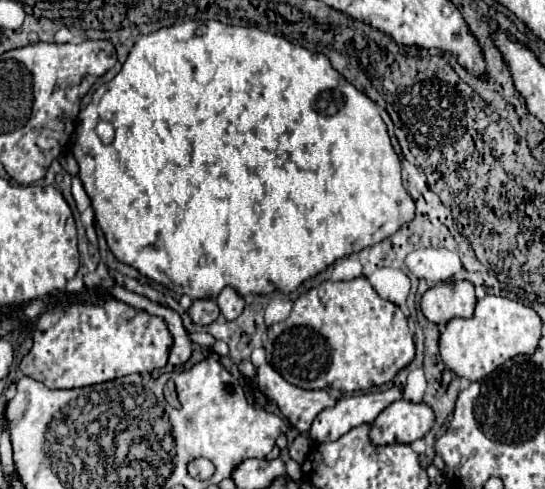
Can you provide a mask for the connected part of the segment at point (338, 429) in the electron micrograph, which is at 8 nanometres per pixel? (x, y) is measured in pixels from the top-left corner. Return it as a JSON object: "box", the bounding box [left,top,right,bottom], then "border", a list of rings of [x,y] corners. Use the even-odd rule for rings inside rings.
{"box":[308,387,402,443],"border":[[[398,387],[344,397],[334,407],[324,409],[314,419],[308,435],[314,443],[336,441],[350,429],[364,425],[364,423],[372,423],[382,413],[382,409],[386,409],[390,403],[398,399],[402,399],[402,391]]]}

